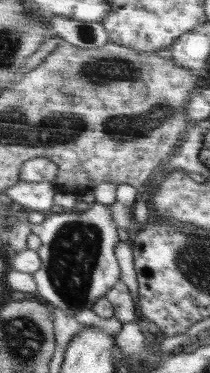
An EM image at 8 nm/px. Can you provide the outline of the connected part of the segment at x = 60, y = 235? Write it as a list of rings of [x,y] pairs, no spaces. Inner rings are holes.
[[[94,201],[89,205],[89,209],[82,213],[73,210],[49,212],[41,224],[30,223],[30,226],[31,232],[41,239],[41,246],[36,251],[42,263],[39,270],[31,273],[36,284],[36,292],[41,301],[53,305],[64,316],[74,318],[80,310],[92,309],[93,304],[119,282],[119,264],[113,252],[119,242],[119,236],[109,205]]]

